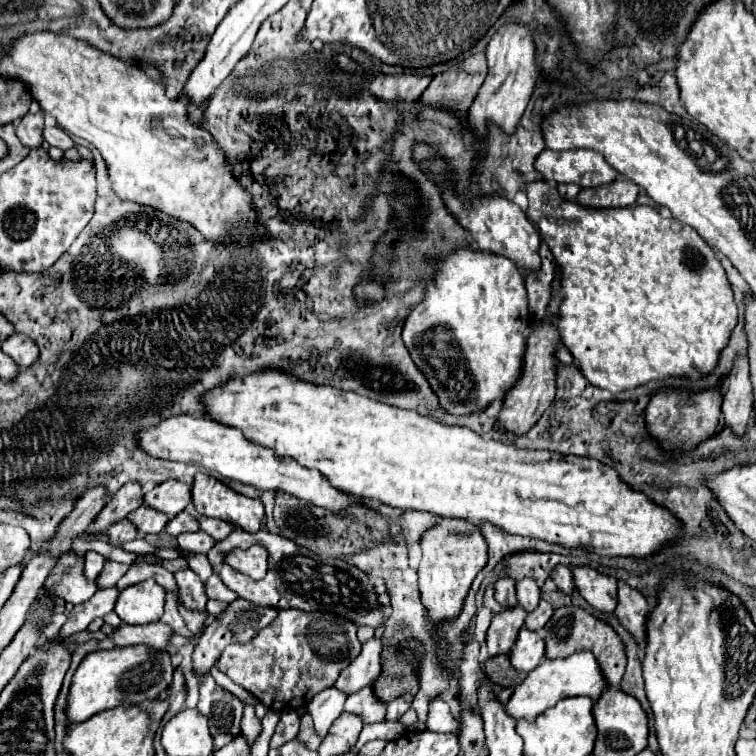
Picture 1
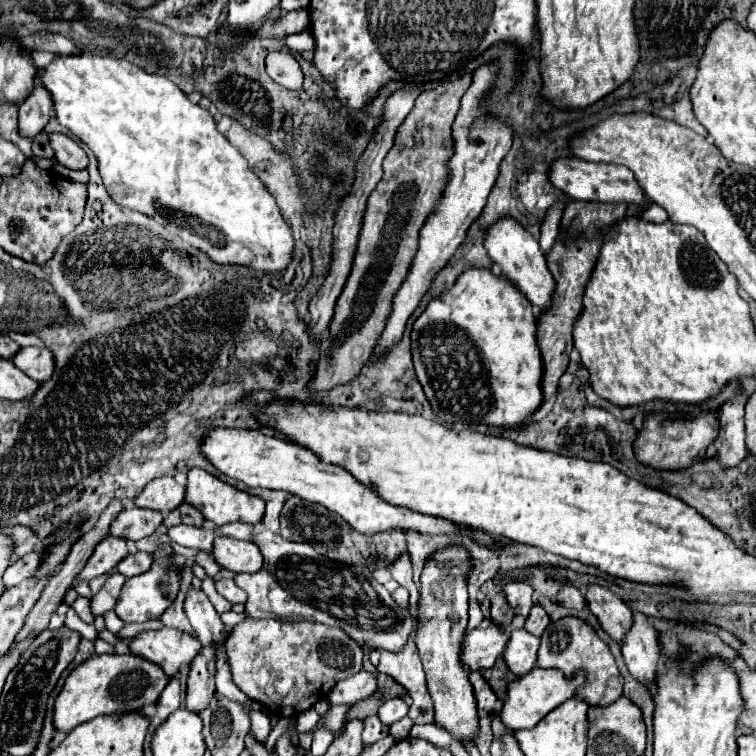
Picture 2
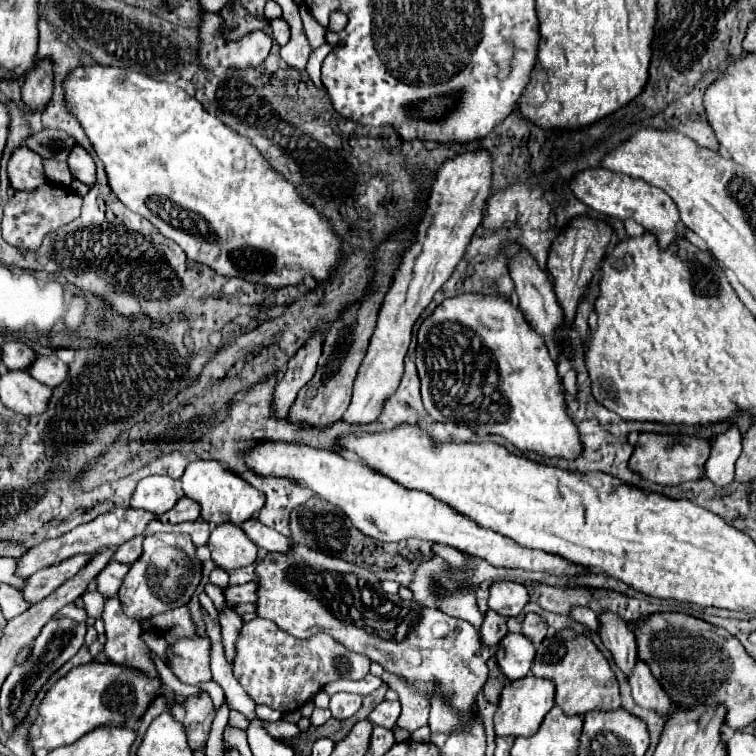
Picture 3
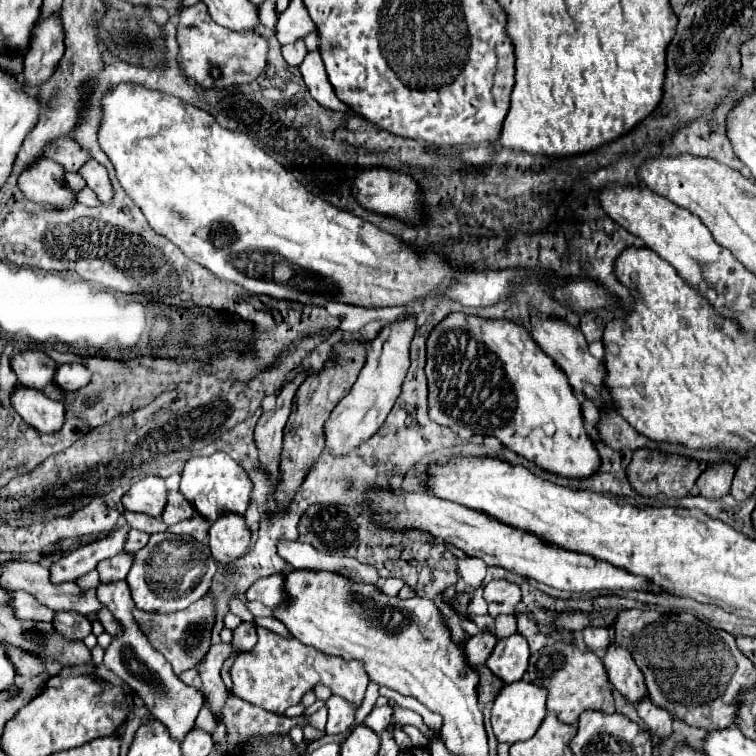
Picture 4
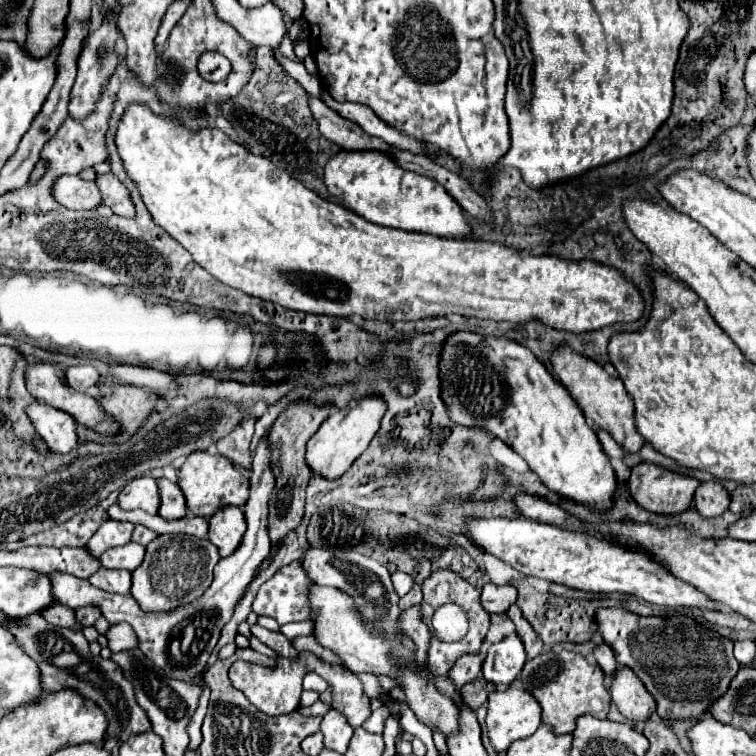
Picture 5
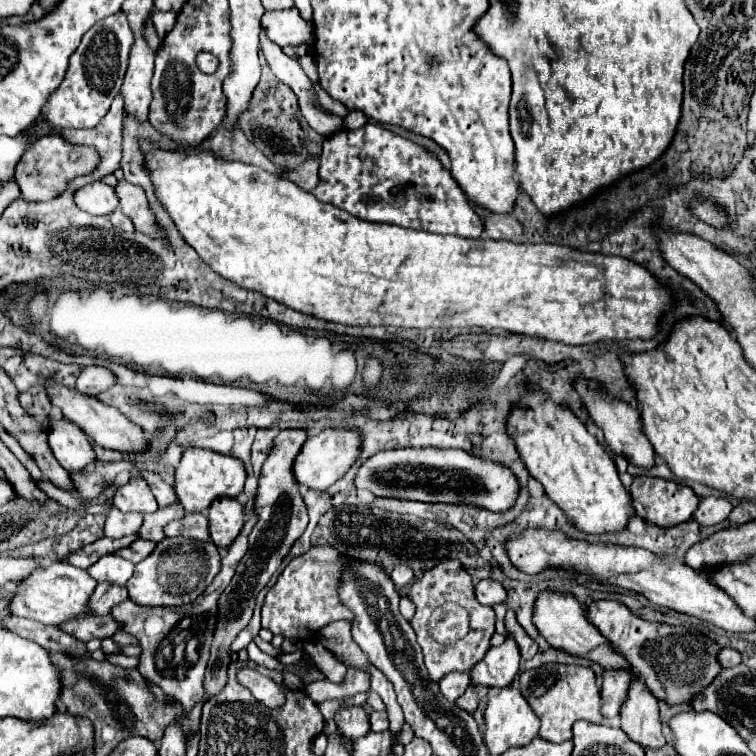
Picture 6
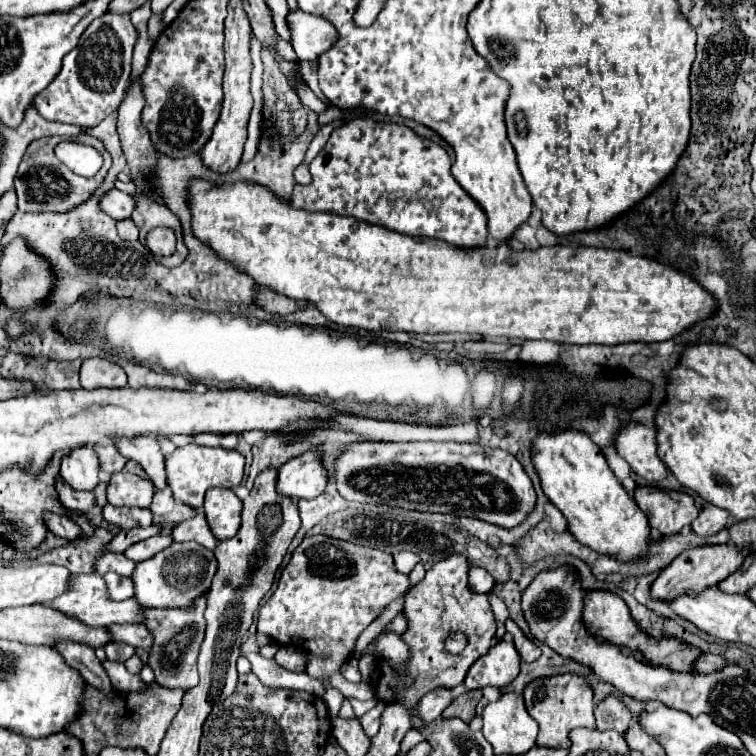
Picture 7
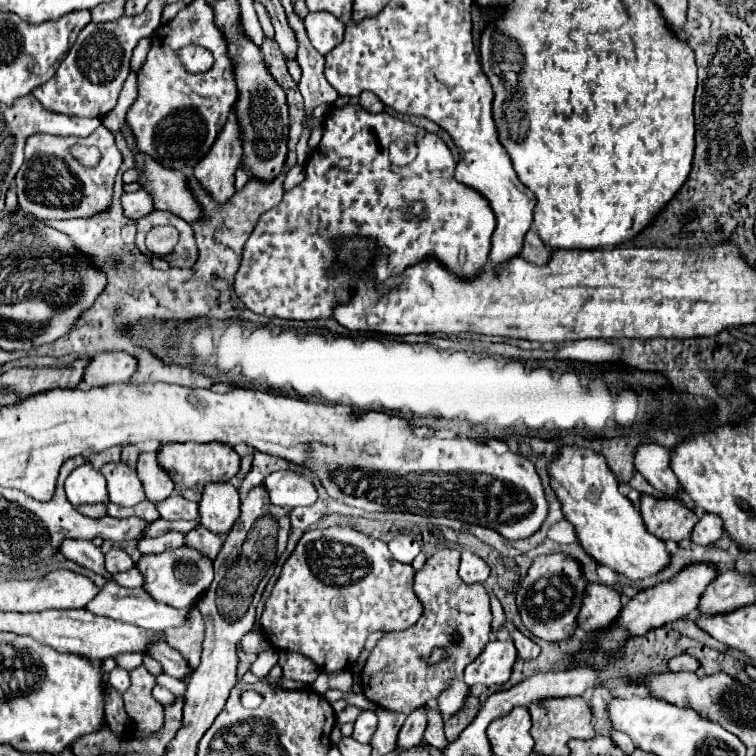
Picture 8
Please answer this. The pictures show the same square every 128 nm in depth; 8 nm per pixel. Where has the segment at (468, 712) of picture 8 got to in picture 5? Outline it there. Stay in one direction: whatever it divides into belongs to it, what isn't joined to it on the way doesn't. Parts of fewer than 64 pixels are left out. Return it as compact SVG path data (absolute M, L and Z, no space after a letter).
M476 678L474 682L468 682L466 686L462 686L460 690L460 696L462 696L462 702L466 706L470 706L472 710L478 710L486 700L488 700L488 694L494 690L496 686L490 684L490 682L484 682L484 678Z

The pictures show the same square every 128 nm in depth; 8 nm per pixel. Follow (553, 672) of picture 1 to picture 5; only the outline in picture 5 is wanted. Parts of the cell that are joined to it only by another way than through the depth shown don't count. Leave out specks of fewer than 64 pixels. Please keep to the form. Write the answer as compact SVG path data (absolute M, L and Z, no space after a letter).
M506 688L488 696L488 738L496 752L504 752L512 742L532 736L540 726L540 704L522 688Z

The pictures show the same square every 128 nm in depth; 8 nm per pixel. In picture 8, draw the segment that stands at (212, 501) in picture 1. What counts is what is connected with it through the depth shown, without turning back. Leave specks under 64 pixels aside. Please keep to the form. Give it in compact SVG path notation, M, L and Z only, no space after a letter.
M186 442L186 444L164 444L158 450L158 464L164 466L164 470L170 474L174 482L174 492L192 500L200 502L202 488L208 482L224 482L230 480L238 470L240 470L240 458L234 452L232 446L224 446L220 442L212 444L196 444L196 442Z

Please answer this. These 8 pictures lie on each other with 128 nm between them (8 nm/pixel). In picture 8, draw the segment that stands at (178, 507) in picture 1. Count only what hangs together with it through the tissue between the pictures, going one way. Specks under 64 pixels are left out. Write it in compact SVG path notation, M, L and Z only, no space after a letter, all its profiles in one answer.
M108 462L100 468L100 472L106 478L110 502L120 506L136 506L138 502L144 500L142 482L136 470L132 470L128 464Z

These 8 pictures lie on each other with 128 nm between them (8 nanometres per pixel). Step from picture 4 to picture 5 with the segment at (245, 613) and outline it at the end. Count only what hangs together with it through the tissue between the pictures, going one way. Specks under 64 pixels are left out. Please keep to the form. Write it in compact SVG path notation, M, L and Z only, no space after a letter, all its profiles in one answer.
M255 624L251 627L252 634L257 637L261 642L281 654L288 660L298 659L299 652L292 646L289 641L281 632L273 632L266 628Z

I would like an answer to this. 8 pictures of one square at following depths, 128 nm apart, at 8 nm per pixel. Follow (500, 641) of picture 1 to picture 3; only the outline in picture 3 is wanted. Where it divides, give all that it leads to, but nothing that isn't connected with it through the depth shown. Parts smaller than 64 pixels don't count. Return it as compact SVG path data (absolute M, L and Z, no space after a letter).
M300 544L292 546L292 554L266 554L256 568L256 576L260 584L256 614L260 618L276 622L282 630L300 640L326 632L348 650L368 656L386 672L406 680L418 694L442 698L458 714L460 724L468 724L476 718L476 696L488 678L486 662L490 658L490 648L480 642L478 630L472 624L452 618L438 608L426 608L416 600L402 600L398 594L388 596L382 590L376 574L368 572L366 568L350 564L342 558L308 550Z

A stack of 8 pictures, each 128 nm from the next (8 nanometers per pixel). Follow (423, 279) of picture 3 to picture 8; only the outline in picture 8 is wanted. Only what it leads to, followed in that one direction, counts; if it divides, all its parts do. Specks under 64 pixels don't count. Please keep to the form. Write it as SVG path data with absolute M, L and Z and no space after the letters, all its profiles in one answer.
M272 472L262 480L264 488L268 490L270 502L282 508L298 508L298 506L312 506L318 498L316 488L310 480L296 472Z

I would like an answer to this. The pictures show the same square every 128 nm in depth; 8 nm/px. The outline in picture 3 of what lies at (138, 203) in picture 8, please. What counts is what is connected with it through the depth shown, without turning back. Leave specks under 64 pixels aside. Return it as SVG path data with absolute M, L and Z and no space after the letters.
M28 146L16 148L8 162L8 178L14 190L36 190L48 182L44 174L44 158Z

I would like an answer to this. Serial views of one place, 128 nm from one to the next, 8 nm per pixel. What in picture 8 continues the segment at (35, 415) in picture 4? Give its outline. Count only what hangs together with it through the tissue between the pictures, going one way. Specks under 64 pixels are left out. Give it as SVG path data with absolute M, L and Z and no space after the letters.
M92 464L76 468L66 480L66 496L74 508L82 504L106 504L108 490L104 476L94 470Z

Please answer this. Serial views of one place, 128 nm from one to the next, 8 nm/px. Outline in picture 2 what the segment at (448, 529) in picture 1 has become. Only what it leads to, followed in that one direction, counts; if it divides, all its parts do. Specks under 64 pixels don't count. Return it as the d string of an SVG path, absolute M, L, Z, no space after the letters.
M458 546L446 548L438 552L432 560L428 560L422 572L420 606L416 610L418 616L416 646L424 664L428 692L434 702L434 724L450 732L458 742L476 742L480 734L474 688L468 682L466 670L460 666L460 638L464 638L468 622L468 592L466 592L468 568L470 568L468 556Z

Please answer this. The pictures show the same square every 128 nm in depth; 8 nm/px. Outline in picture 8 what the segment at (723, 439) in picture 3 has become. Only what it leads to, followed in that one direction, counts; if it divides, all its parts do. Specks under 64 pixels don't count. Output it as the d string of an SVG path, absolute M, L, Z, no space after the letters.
M704 514L700 518L700 522L696 524L696 530L692 530L692 542L700 544L700 546L710 546L714 544L720 536L724 534L722 522L720 518L716 518L714 514Z

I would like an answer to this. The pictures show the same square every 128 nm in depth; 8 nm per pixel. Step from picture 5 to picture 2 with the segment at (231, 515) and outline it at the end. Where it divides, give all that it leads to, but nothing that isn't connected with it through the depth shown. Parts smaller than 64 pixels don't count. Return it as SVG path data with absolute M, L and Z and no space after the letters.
M216 536L214 560L232 572L258 572L262 566L260 548L254 542L236 540L232 536Z

